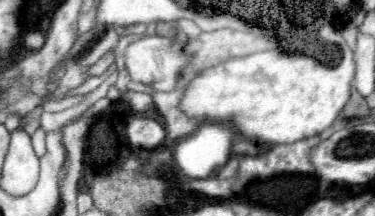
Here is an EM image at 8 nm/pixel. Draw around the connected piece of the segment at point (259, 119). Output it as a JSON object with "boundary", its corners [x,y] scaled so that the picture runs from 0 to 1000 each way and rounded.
{"boundary":[[[912,194],[907,231],[912,231],[907,287],[891,315],[848,287],[832,259],[768,241],[752,222],[603,278],[571,315],[544,324],[496,398],[496,435],[480,472],[480,500],[507,546],[613,565],[629,583],[640,620],[651,620],[656,639],[677,639],[699,667],[779,667],[827,630],[848,630],[891,574],[891,556],[907,537],[912,500],[933,454],[933,407],[949,343],[944,250],[923,194]]]}

